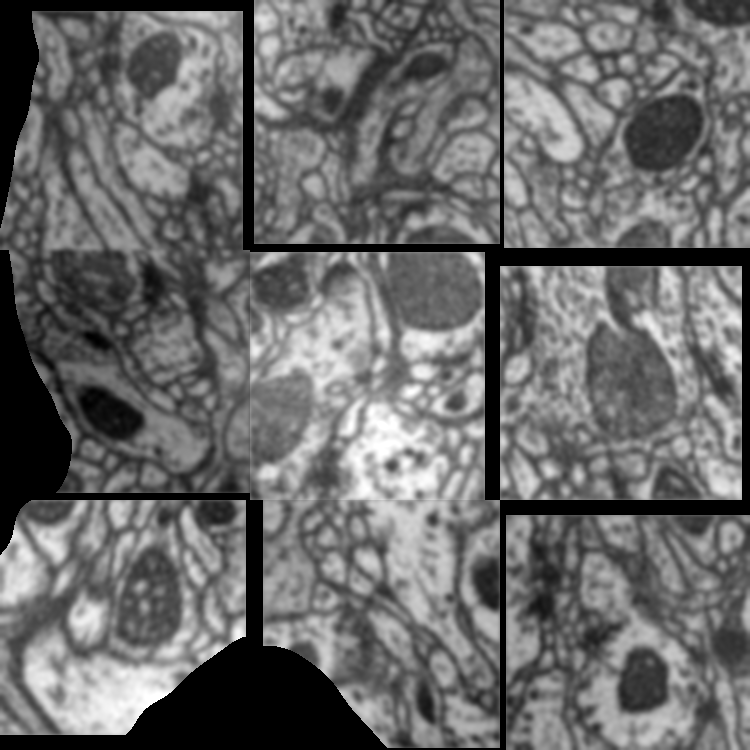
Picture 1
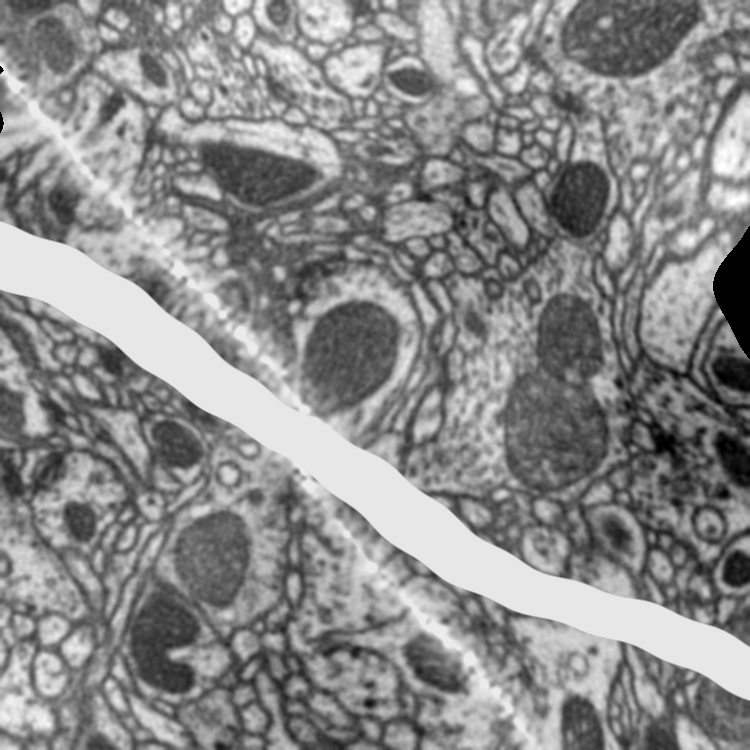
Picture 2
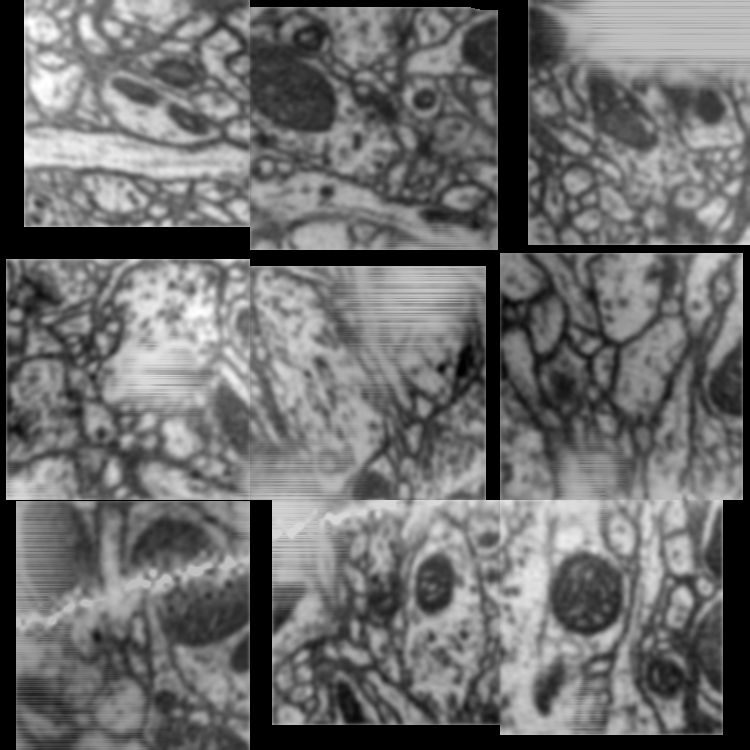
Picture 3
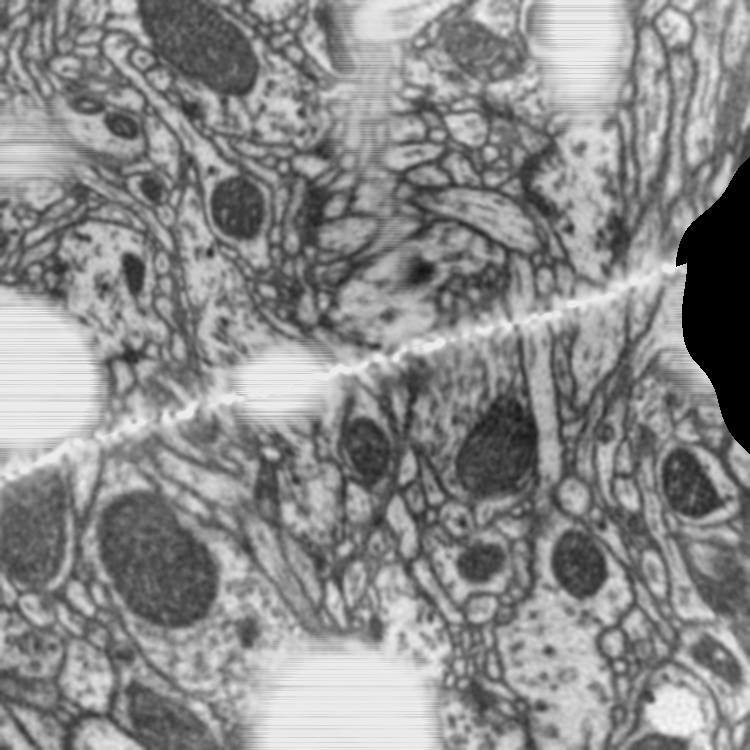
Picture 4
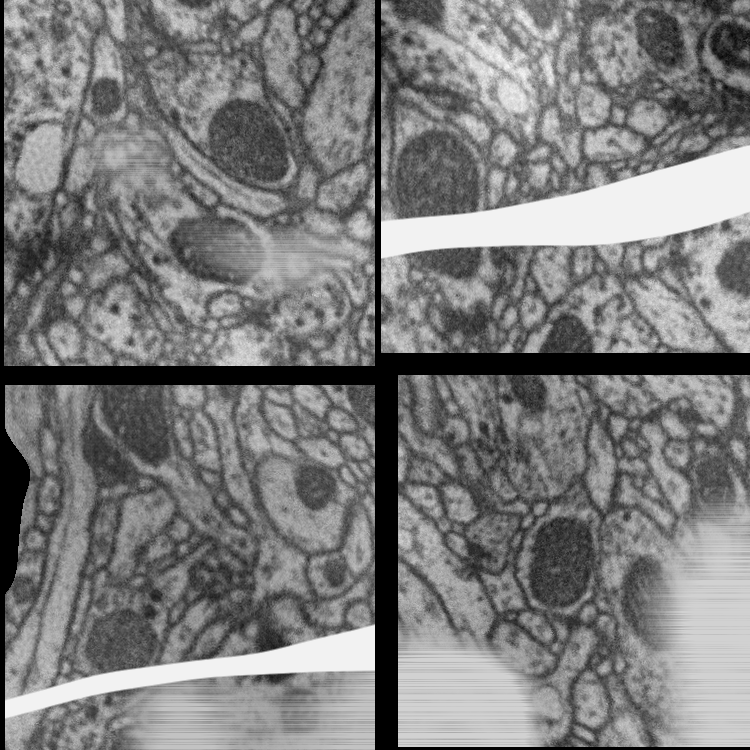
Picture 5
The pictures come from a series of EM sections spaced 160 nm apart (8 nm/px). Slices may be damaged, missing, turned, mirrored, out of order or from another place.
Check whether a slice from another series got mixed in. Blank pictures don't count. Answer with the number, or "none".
none

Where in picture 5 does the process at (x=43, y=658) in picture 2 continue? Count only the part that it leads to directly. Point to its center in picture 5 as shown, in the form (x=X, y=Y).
(x=593, y=704)

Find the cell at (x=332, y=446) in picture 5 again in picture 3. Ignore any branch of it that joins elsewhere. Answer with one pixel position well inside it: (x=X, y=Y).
(x=218, y=107)

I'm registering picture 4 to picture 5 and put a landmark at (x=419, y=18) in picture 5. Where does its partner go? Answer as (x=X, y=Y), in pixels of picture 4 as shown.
(x=231, y=75)

